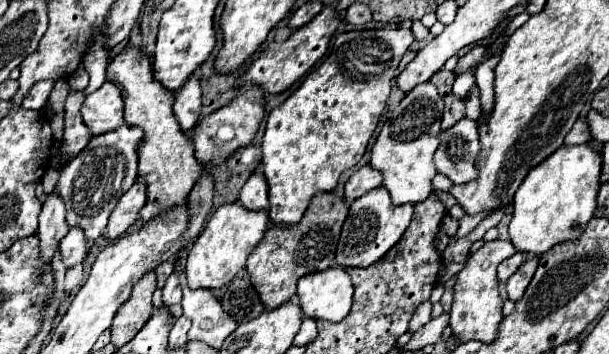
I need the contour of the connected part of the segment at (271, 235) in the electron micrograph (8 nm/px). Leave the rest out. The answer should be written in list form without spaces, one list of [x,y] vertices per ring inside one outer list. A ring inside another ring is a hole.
[[[316,193],[298,225],[272,225],[264,233],[262,241],[248,257],[246,271],[266,309],[274,309],[290,301],[296,293],[298,279],[306,273],[324,271],[334,265],[334,253],[346,215],[348,205],[342,197],[336,197],[334,193]]]

